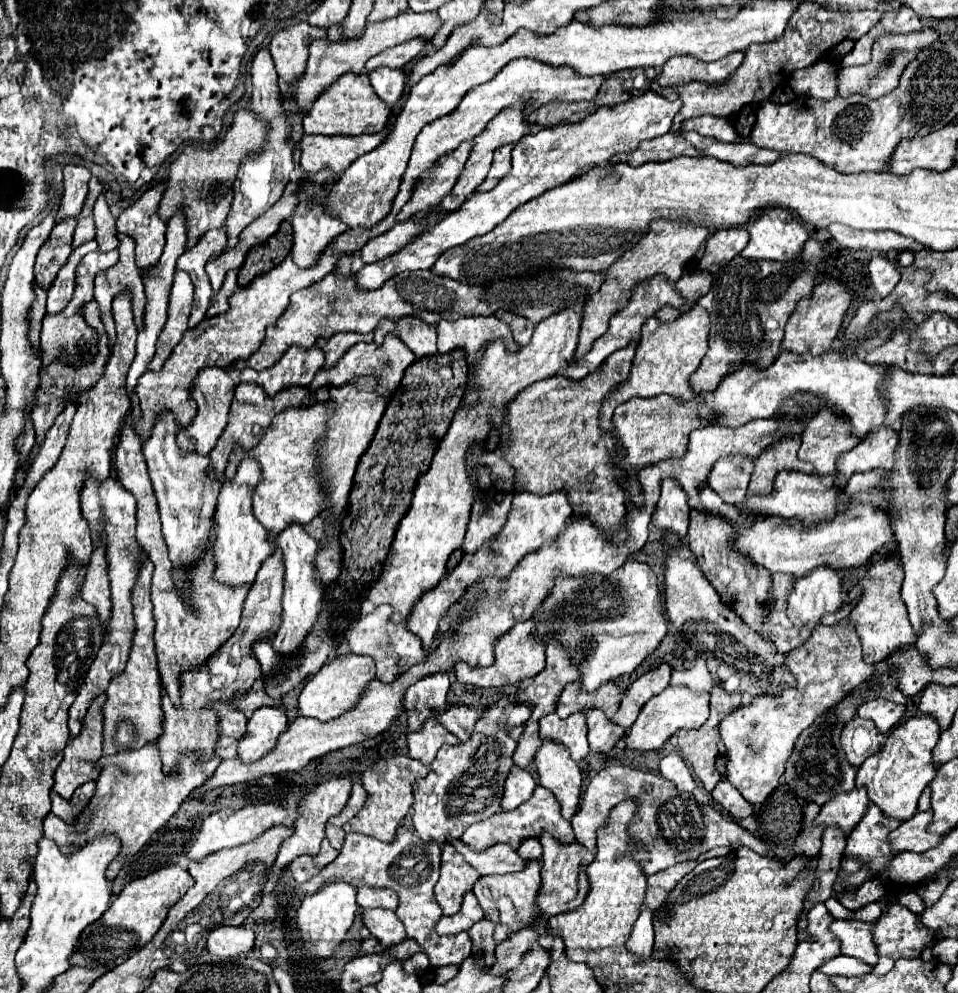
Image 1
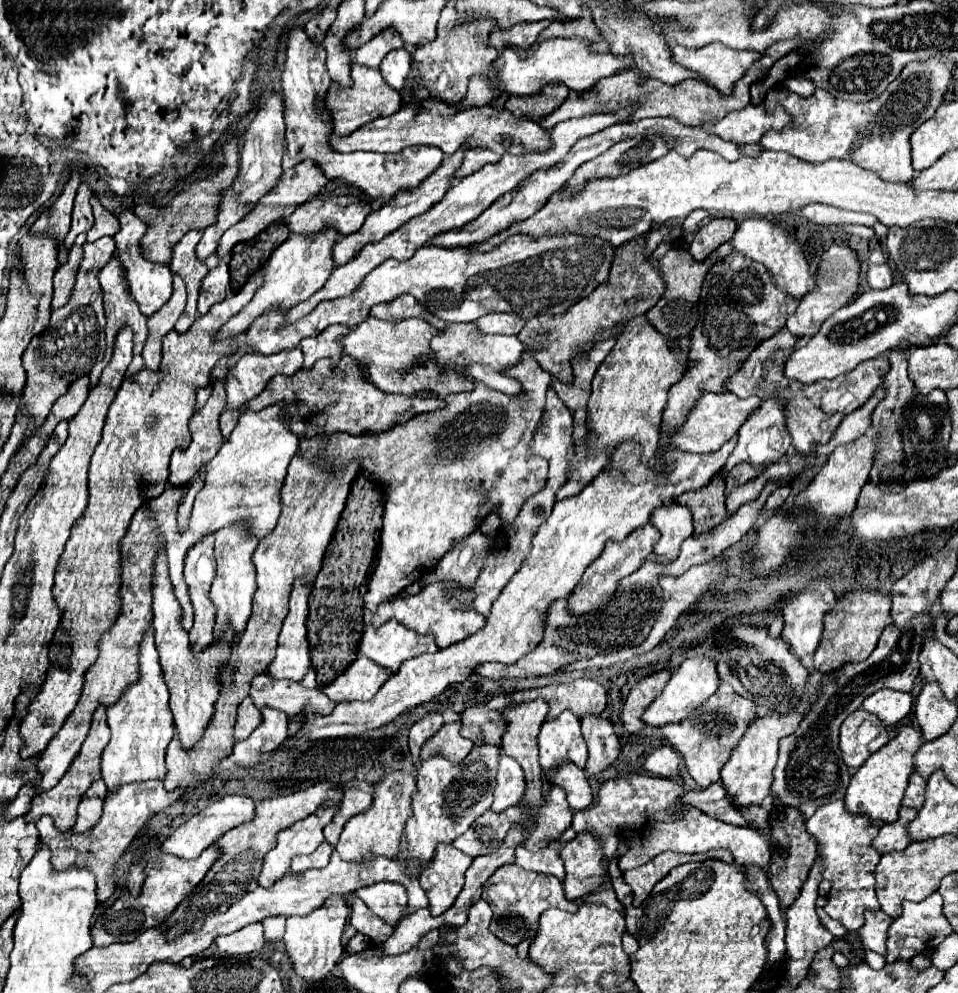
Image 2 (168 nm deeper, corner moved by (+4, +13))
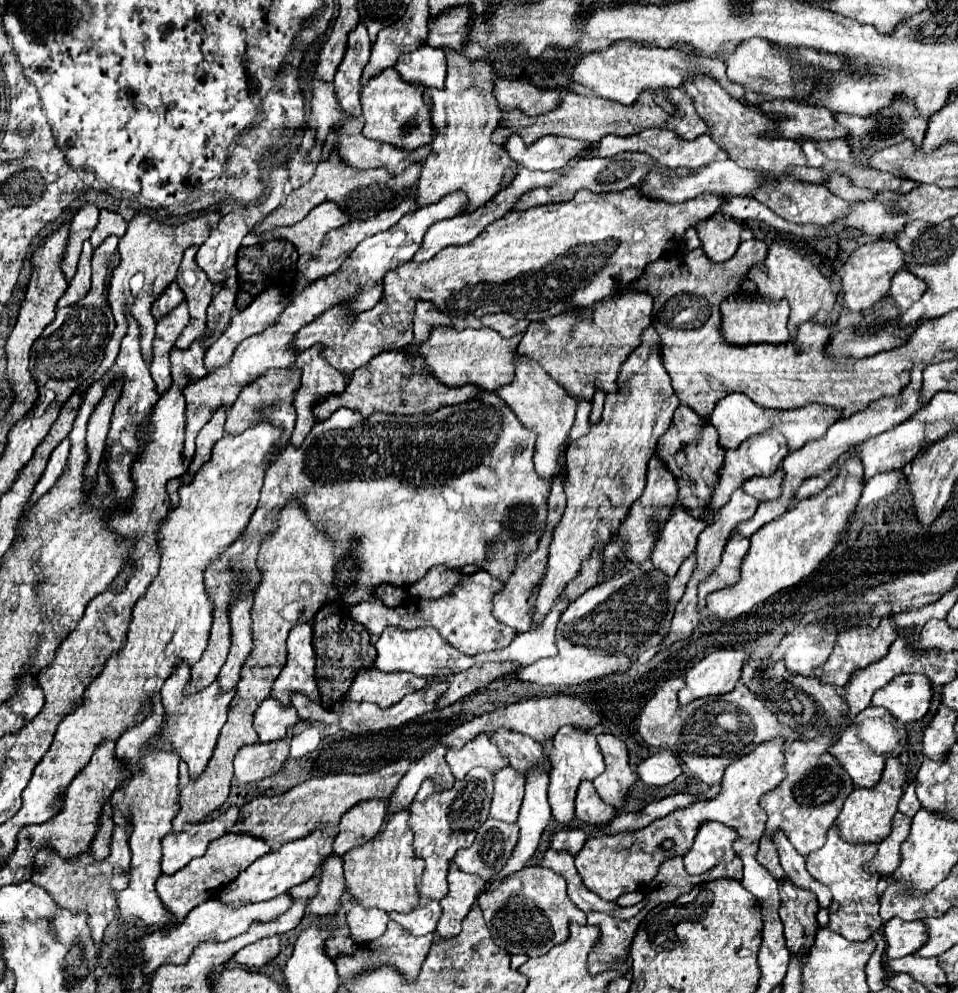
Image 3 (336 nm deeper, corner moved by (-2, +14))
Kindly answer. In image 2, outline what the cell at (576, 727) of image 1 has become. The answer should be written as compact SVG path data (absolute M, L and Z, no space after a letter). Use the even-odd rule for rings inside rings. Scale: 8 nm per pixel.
M564 711L556 719L546 717L542 723L542 731L538 735L538 745L540 765L544 773L560 761L572 761L580 769L584 769L586 765L586 741L580 731L580 719L572 711Z

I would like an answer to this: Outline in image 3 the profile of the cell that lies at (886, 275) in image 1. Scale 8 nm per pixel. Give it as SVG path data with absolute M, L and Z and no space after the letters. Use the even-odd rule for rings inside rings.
M902 270L892 280L890 296L898 302L902 310L908 310L922 296L922 292L926 292L926 282L918 280L918 276L914 276L912 272Z

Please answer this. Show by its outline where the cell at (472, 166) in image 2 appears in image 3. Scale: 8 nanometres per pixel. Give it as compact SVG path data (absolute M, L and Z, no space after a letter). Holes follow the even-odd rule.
M448 52L448 76L444 90L428 88L426 98L432 106L432 122L436 128L436 138L432 142L432 154L424 160L422 176L418 182L420 206L438 202L442 196L462 190L470 200L466 212L474 212L478 206L492 200L502 184L506 168L516 168L518 164L506 156L504 148L496 148L490 142L492 132L498 126L502 110L496 106L492 94L496 74L492 66L484 60L468 60L460 52Z

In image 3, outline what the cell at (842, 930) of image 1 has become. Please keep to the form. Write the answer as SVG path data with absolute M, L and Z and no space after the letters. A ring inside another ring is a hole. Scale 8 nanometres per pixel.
M892 918L884 924L884 938L886 938L886 956L888 958L902 958L914 954L922 944L926 944L926 926L922 920L918 922L904 922Z

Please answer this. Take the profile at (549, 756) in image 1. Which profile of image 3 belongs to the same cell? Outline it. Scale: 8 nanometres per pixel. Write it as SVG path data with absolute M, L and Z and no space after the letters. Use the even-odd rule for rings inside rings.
M584 780L580 784L578 796L576 796L576 818L578 820L582 820L588 826L602 828L610 824L610 820L616 816L614 812L616 810L612 806L606 806L606 802L598 796L592 782Z

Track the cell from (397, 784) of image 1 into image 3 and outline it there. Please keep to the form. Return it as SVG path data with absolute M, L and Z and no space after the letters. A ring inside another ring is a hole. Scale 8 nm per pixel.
M402 810L384 826L384 832L380 832L374 840L362 844L360 848L354 848L342 856L344 862L344 874L346 874L346 886L350 888L350 898L358 900L364 908L378 908L382 912L410 912L420 902L418 892L418 878L422 876L422 860L414 856L412 840L414 834L408 828L410 812Z

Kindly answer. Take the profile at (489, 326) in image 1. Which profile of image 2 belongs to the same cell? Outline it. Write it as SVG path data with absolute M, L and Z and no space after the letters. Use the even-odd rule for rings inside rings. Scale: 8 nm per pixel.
M450 323L436 337L432 337L430 347L434 351L434 357L440 363L460 363L460 361L464 361L464 365L468 365L468 369L472 369L472 367L476 369L476 371L472 371L472 373L476 373L474 377L488 383L490 387L494 387L502 393L508 393L508 395L520 393L520 383L518 381L500 375L500 371L504 367L514 365L516 361L520 361L524 345L518 341L518 337L486 335L486 333L480 333L480 329L476 329L474 323Z

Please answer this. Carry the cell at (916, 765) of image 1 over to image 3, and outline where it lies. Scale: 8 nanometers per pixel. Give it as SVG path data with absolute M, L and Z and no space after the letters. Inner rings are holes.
M888 758L886 768L882 772L882 780L872 790L854 788L854 792L846 798L842 812L838 814L838 818L834 822L838 826L838 834L842 836L842 840L846 840L850 844L882 842L892 830L892 816L896 814L898 800L904 792L904 784L906 784L906 766L900 762L900 758Z

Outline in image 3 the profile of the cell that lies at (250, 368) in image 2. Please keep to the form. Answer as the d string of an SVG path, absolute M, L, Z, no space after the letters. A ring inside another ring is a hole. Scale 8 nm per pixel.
M296 366L286 368L286 370L268 370L264 376L260 376L252 384L248 384L238 394L234 406L228 410L226 432L228 434L238 434L238 432L244 432L246 428L254 426L262 420L270 420L270 424L278 424L284 430L282 440L278 442L276 450L282 450L284 446L288 446L290 432L294 430L294 424L296 424L296 410L292 406L292 398L294 398L294 392L298 390L298 382L300 382L300 372L298 372Z

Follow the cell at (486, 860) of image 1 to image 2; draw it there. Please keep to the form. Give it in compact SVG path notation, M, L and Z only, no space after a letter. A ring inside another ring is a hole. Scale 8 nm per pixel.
M518 845L516 853L514 853L514 863L526 871L554 875L560 881L564 879L564 865L558 855L558 845L550 845L550 847L538 849L538 851L528 851L526 847Z

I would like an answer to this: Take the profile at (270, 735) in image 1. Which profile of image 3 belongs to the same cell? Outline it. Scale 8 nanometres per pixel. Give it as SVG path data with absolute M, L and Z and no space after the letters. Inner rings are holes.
M290 736L278 742L244 746L234 758L234 778L238 784L258 782L276 774L288 758Z

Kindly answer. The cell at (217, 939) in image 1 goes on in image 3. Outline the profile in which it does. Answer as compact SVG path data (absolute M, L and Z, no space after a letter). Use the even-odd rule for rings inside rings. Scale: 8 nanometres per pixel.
M270 936L264 940L258 940L246 948L242 948L234 960L248 968L260 968L274 960L280 954L280 936Z

